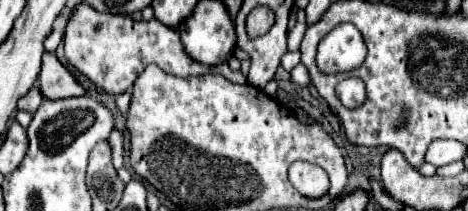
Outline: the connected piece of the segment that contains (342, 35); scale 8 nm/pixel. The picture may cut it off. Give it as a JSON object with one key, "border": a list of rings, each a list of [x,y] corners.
{"border":[[[339,24],[319,46],[319,68],[325,74],[347,72],[357,68],[367,56],[367,46],[359,30],[351,24]]]}

